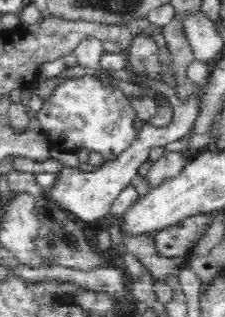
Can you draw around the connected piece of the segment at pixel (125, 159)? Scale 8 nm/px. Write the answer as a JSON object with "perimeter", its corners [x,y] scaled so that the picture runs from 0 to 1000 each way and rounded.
{"perimeter":[[[871,281],[844,319],[791,325],[760,382],[724,401],[680,401],[658,385],[622,388],[609,401],[609,438],[556,470],[520,502],[471,508],[422,539],[364,539],[338,527],[289,527],[200,590],[196,621],[249,653],[316,666],[373,700],[467,691],[484,650],[533,596],[596,574],[613,558],[613,533],[649,508],[658,476],[680,464],[729,464],[738,454],[796,442],[849,394],[871,353]]]}

